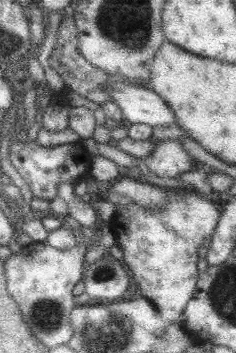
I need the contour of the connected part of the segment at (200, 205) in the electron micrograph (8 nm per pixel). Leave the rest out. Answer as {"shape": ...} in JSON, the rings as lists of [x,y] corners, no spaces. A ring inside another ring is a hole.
{"shape":[[[190,189],[170,191],[164,208],[154,212],[144,210],[137,204],[123,204],[122,206],[123,212],[117,213],[108,223],[115,244],[122,249],[121,262],[131,271],[132,280],[139,288],[140,295],[153,304],[161,321],[164,324],[175,323],[179,321],[183,309],[187,305],[186,301],[191,299],[196,288],[197,248],[207,235],[210,236],[213,233],[219,219],[220,209],[215,208],[211,199],[205,199]]]}

